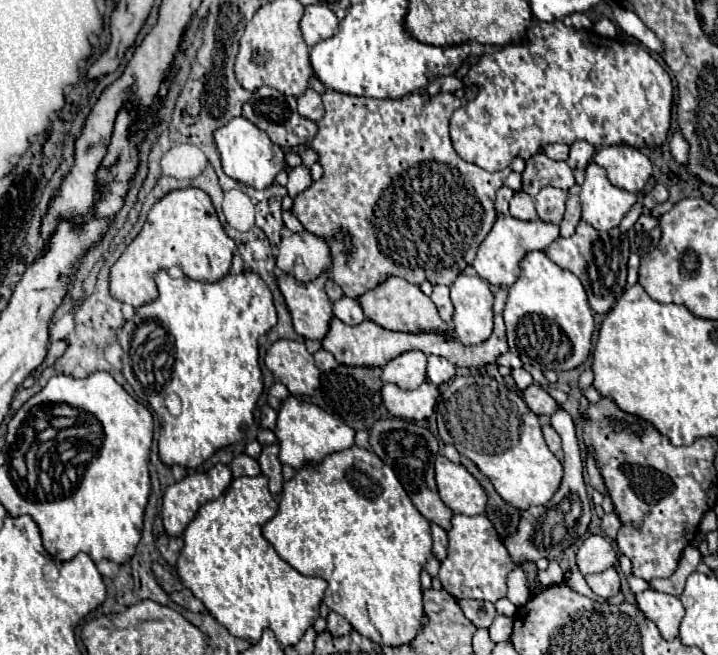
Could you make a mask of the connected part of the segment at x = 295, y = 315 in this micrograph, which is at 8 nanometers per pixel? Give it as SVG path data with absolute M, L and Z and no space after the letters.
M278 275L278 287L286 299L292 323L298 335L322 341L332 319L332 303L324 291L328 275L320 275L310 283L296 281L290 275Z

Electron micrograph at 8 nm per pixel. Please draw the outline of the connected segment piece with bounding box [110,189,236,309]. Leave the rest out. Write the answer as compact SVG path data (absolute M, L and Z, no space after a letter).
M176 189L176 191L170 191L168 195L164 195L150 209L148 219L146 219L142 231L138 233L138 237L126 247L122 257L114 263L114 267L110 271L110 295L114 299L118 299L122 303L128 303L134 309L138 309L138 307L142 307L146 303L152 303L158 297L154 275L160 269L178 265L188 279L214 283L214 281L220 281L222 277L228 275L234 253L236 253L236 243L224 233L224 229L222 229L222 225L218 221L216 209L214 209L210 197L204 191L200 191L200 189Z

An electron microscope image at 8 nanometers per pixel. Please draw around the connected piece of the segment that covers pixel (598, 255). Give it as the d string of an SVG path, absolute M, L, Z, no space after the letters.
M580 221L572 237L558 237L546 251L544 251L556 265L572 271L584 285L588 293L590 307L598 313L608 313L614 301L626 289L626 261L630 255L628 239L620 233L618 227L612 231L596 231L592 225Z

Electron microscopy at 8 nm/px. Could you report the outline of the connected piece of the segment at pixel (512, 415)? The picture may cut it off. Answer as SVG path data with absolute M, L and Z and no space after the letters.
M482 375L454 377L440 393L440 409L442 409L442 419L438 425L440 439L444 443L454 445L460 455L466 455L470 461L474 461L482 471L482 475L486 475L492 481L494 489L506 503L524 511L532 505L548 503L552 495L558 491L564 473L562 463L548 449L542 437L538 417L526 407L526 403L516 391L508 389L504 383L498 383L492 377Z

